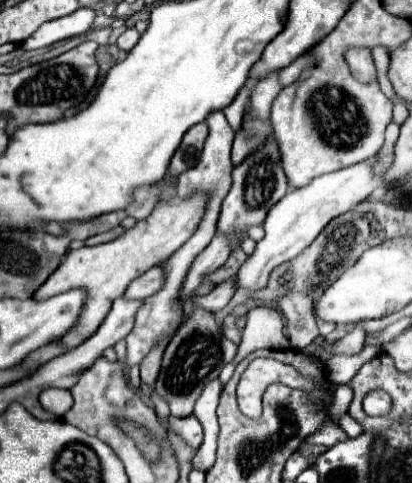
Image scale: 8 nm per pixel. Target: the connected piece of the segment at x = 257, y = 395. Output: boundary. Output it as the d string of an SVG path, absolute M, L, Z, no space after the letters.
M257 358L241 374L241 380L237 386L239 410L249 418L259 417L262 414L262 394L269 384L276 382L291 388L303 388L303 390L311 390L315 386L313 382L297 374L293 366L287 366L271 358Z

